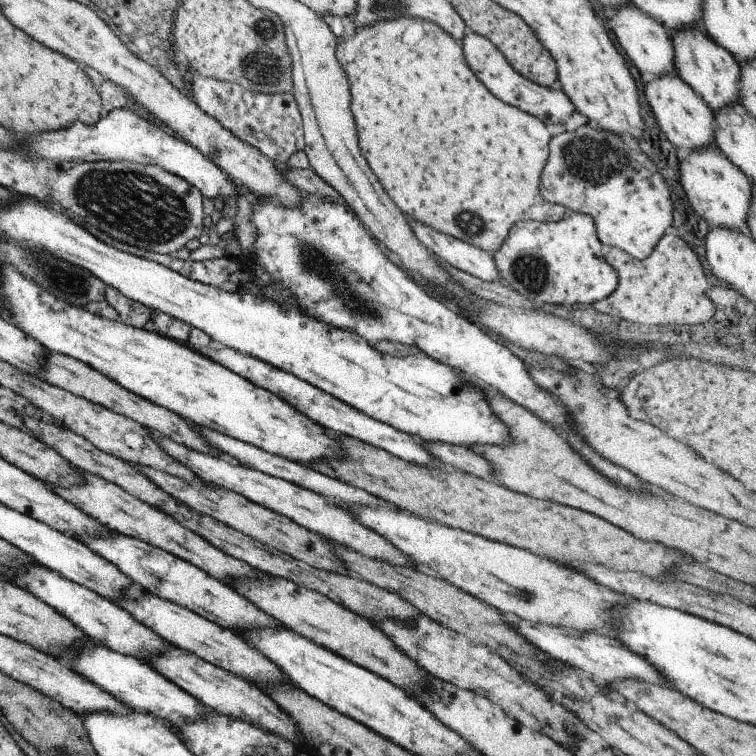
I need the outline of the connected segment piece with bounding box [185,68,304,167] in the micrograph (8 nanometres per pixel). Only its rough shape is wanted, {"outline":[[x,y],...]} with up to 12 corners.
{"outline":[[185,74],[192,101],[276,165],[304,147],[291,93]]}

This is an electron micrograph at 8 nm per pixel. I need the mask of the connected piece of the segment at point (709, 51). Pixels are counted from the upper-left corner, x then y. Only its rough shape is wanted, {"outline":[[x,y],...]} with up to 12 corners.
{"outline":[[700,26],[668,32],[674,70],[713,111],[740,66]]}

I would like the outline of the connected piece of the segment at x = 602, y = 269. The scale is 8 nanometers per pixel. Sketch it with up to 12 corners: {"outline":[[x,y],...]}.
{"outline":[[594,220],[513,223],[491,256],[535,307],[615,290]]}

